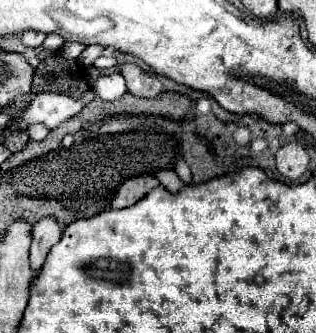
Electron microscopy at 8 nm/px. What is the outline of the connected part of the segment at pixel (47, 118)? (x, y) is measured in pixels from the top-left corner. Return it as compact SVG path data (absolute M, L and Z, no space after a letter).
M47 92L47 94L37 94L33 98L31 106L19 118L25 118L27 124L41 122L47 128L57 128L61 122L79 114L83 106L85 106L85 102L81 98Z

